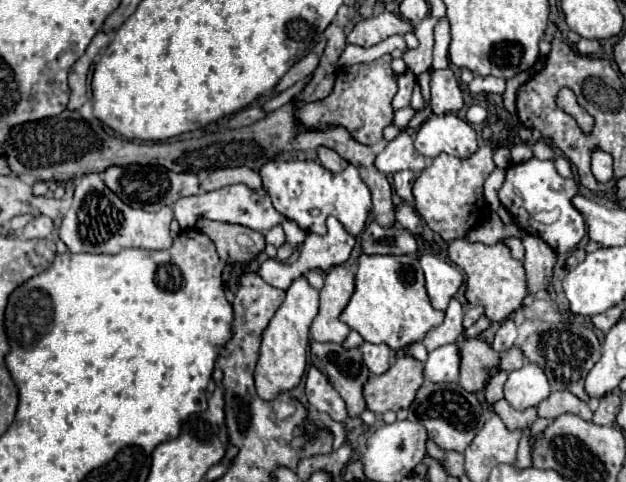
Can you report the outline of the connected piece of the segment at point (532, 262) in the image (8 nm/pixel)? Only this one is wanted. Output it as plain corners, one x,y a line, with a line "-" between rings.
524,237
522,243
526,247
524,267
526,267
528,291
536,293
540,287
546,289
550,285
556,267
556,253
540,237

